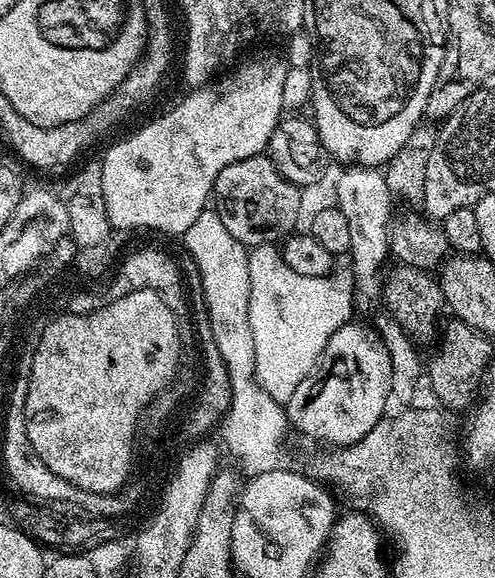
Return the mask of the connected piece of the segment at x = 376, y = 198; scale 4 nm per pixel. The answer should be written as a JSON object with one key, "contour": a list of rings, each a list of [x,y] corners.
{"contour":[[[349,166],[346,172],[337,176],[337,200],[335,206],[347,218],[347,226],[351,226],[351,242],[349,252],[353,256],[352,279],[358,293],[369,296],[379,288],[381,267],[385,259],[390,259],[389,222],[395,215],[395,199],[389,193],[385,173],[377,166]]]}

